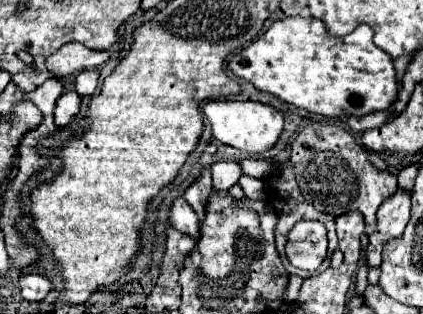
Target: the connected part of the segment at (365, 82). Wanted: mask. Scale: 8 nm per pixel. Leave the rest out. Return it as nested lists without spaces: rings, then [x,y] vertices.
[[[315,17],[275,21],[255,43],[233,55],[227,67],[285,103],[325,117],[367,115],[391,107],[397,97],[393,59],[373,43],[373,29],[359,25],[345,37],[329,37]]]

